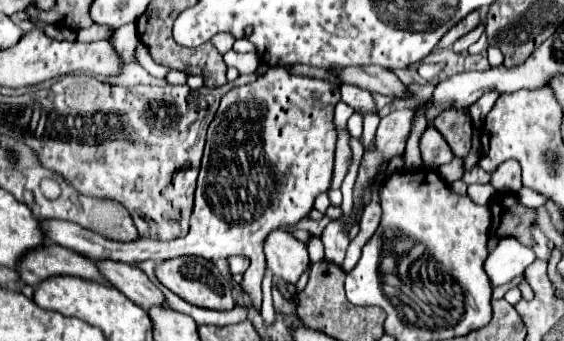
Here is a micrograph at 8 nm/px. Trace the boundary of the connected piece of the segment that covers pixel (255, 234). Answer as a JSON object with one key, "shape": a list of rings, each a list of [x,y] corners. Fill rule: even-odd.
{"shape":[[[268,68],[264,76],[258,80],[232,88],[220,102],[216,118],[208,128],[202,168],[198,176],[196,188],[196,208],[190,218],[190,232],[184,238],[176,238],[172,242],[140,238],[134,242],[114,242],[96,232],[84,230],[78,224],[68,224],[64,220],[46,220],[42,222],[48,228],[48,240],[66,248],[88,256],[90,260],[116,260],[126,264],[138,264],[142,260],[170,260],[176,256],[202,256],[208,260],[226,258],[232,254],[244,254],[250,258],[250,268],[244,274],[242,286],[252,298],[252,304],[260,308],[262,294],[260,282],[266,270],[264,260],[264,240],[272,230],[282,226],[294,226],[314,208],[314,200],[318,194],[328,192],[334,176],[334,148],[336,148],[336,128],[332,124],[332,112],[336,102],[340,100],[338,86],[294,76],[288,68]],[[250,122],[256,126],[250,138]]]}

